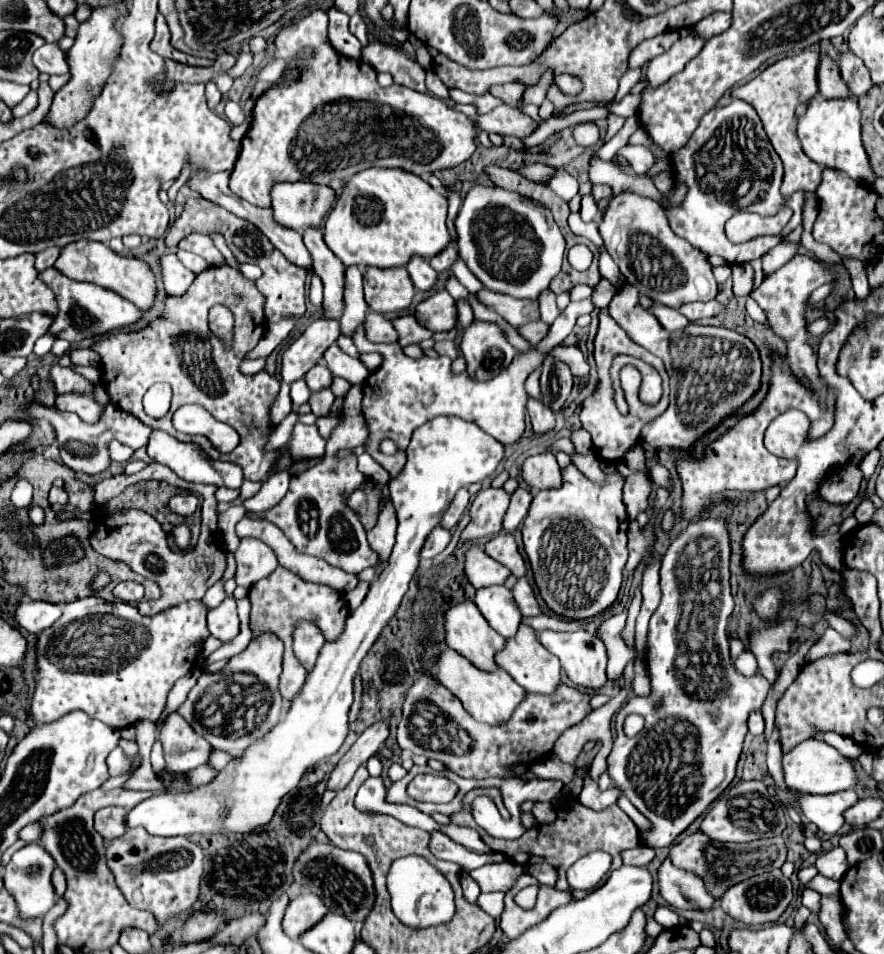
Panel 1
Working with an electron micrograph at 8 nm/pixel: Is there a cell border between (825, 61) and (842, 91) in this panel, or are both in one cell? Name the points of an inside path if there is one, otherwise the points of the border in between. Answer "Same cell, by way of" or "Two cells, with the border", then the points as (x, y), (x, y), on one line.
Same cell, by way of (827, 79)

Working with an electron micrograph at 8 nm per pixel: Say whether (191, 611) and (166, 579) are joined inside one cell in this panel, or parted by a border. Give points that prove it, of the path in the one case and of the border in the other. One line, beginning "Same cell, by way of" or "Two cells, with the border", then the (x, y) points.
Two cells, with the border (136, 604), (142, 616), (150, 617), (168, 608), (182, 604), (182, 602), (190, 600), (200, 601)

